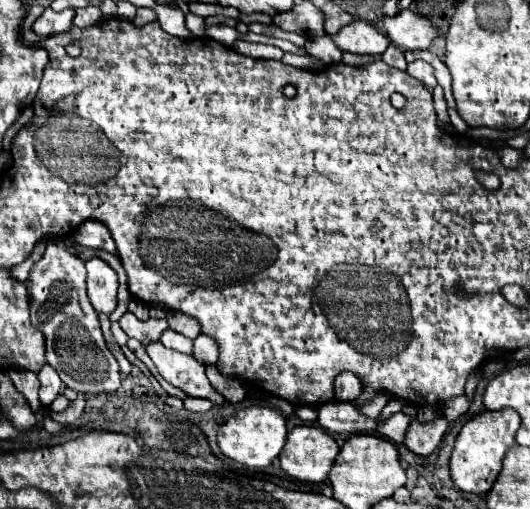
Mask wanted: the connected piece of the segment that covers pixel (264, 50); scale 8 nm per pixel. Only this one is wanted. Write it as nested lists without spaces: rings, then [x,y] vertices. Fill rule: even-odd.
[[[236,41],[232,45],[234,51],[254,57],[254,59],[282,59],[284,51],[272,47],[272,45],[262,45],[262,43],[246,43],[246,41]]]

